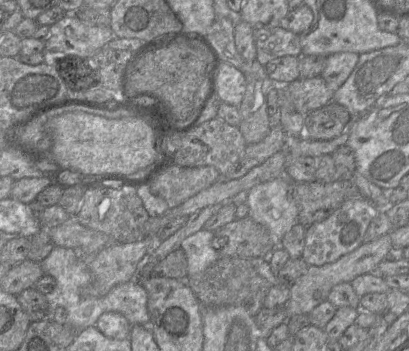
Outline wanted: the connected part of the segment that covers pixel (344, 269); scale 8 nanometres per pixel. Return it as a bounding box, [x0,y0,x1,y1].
[285,234,391,319]

